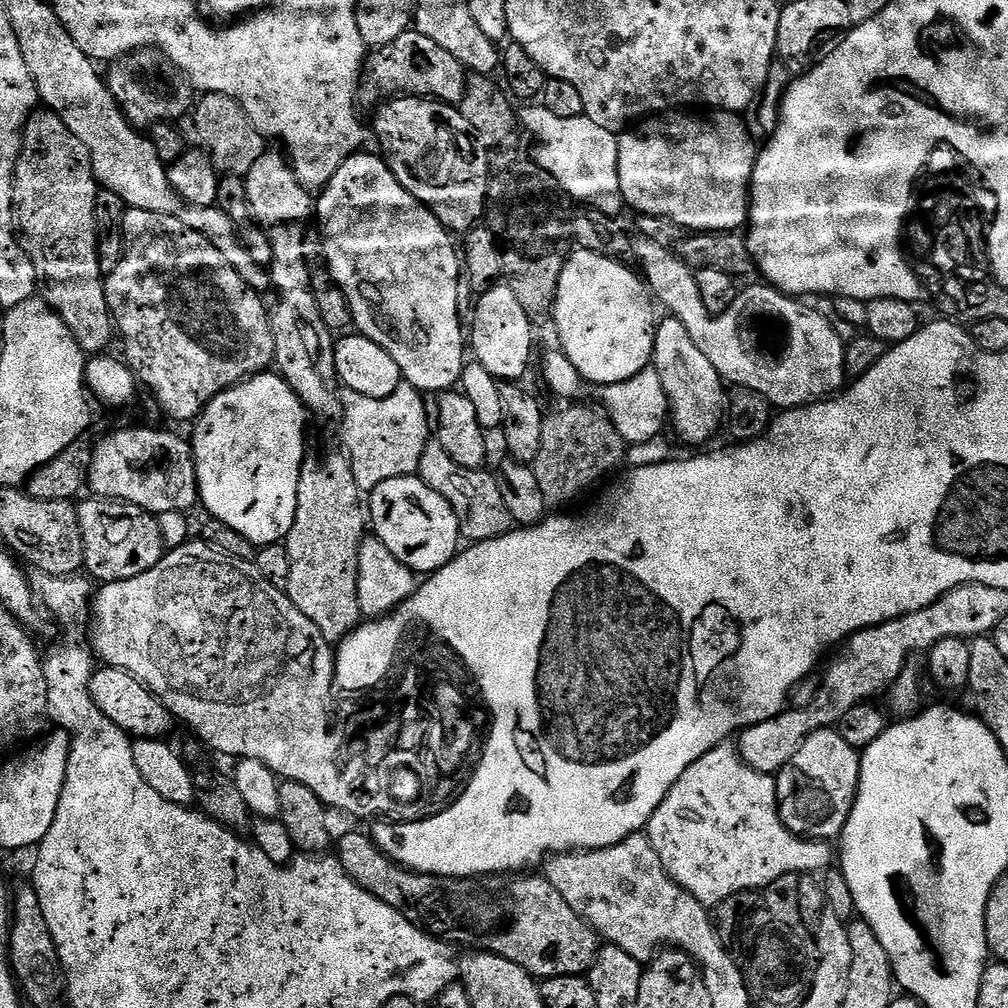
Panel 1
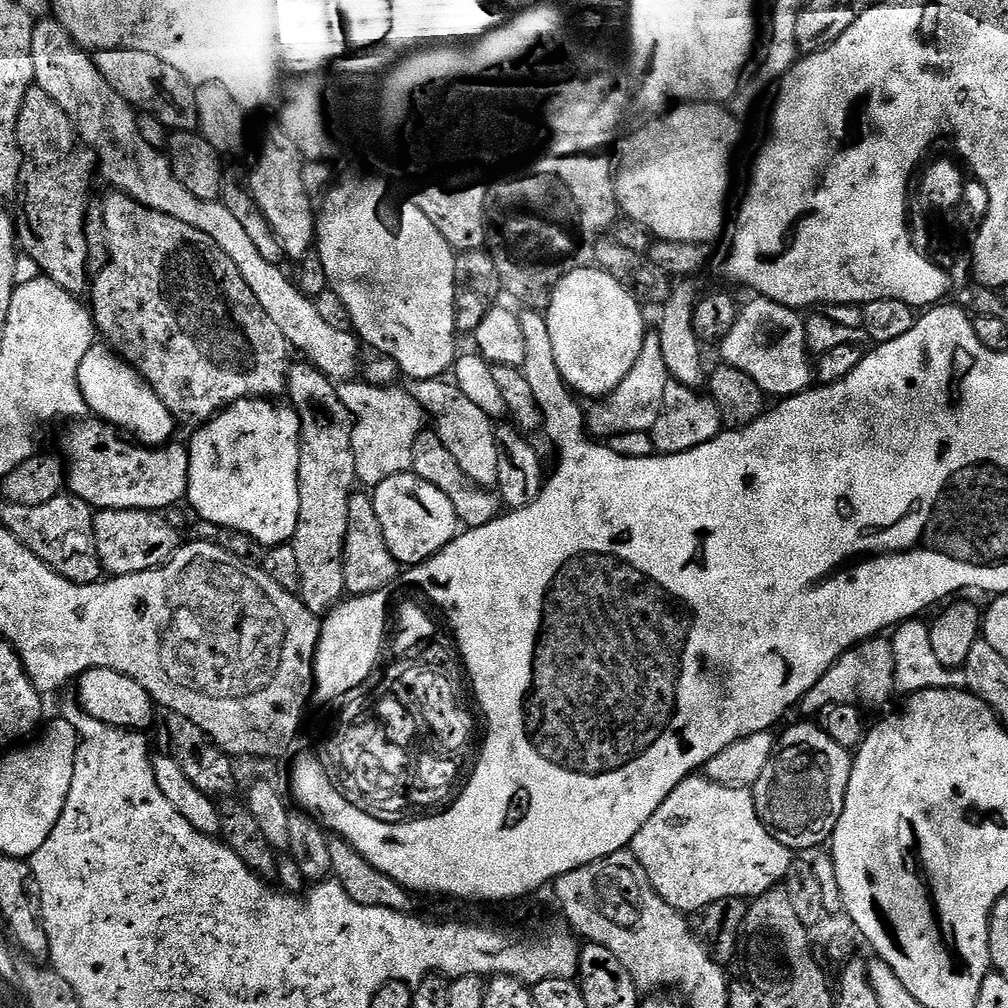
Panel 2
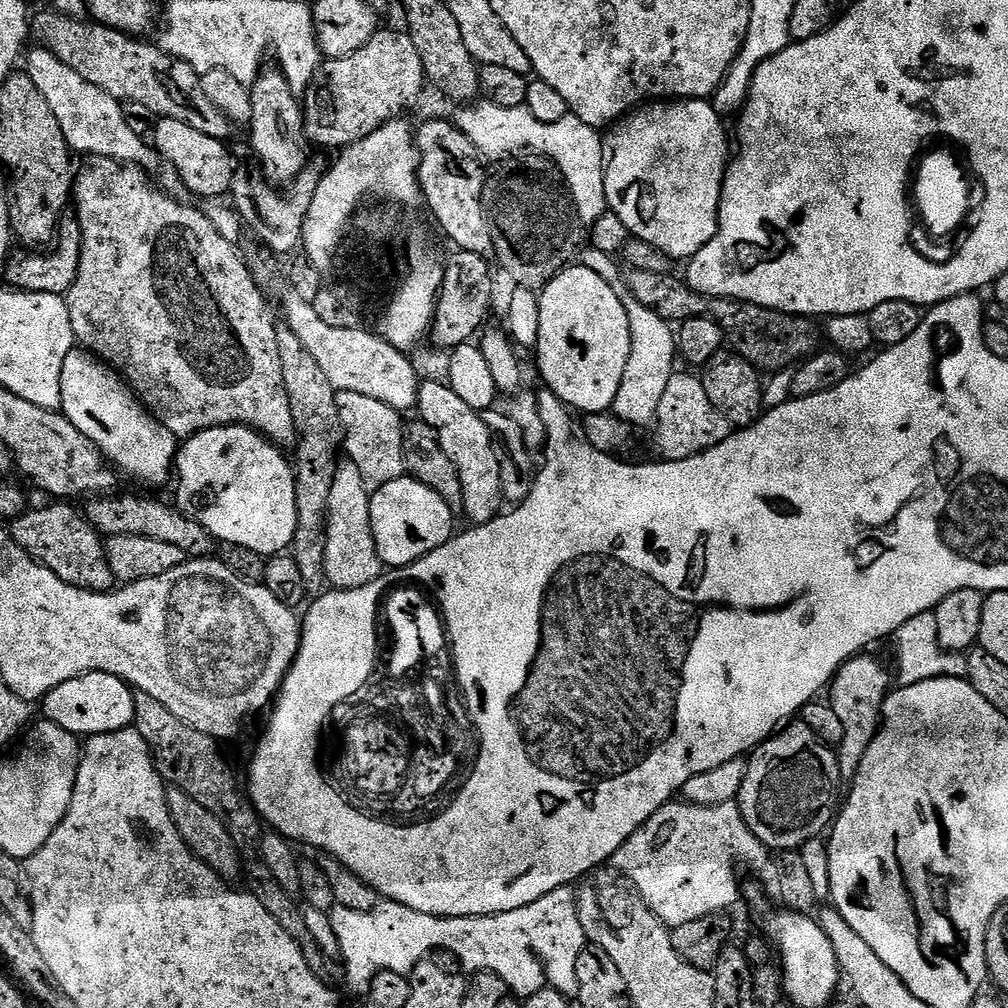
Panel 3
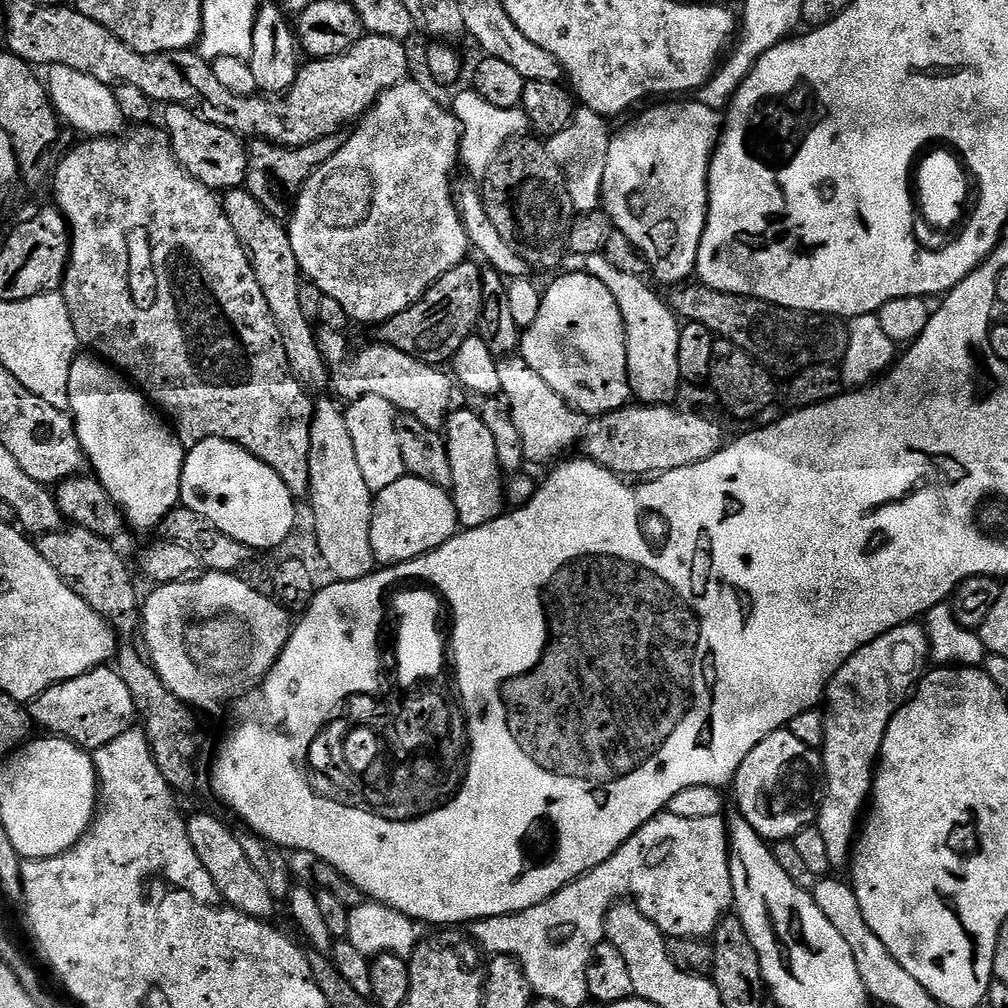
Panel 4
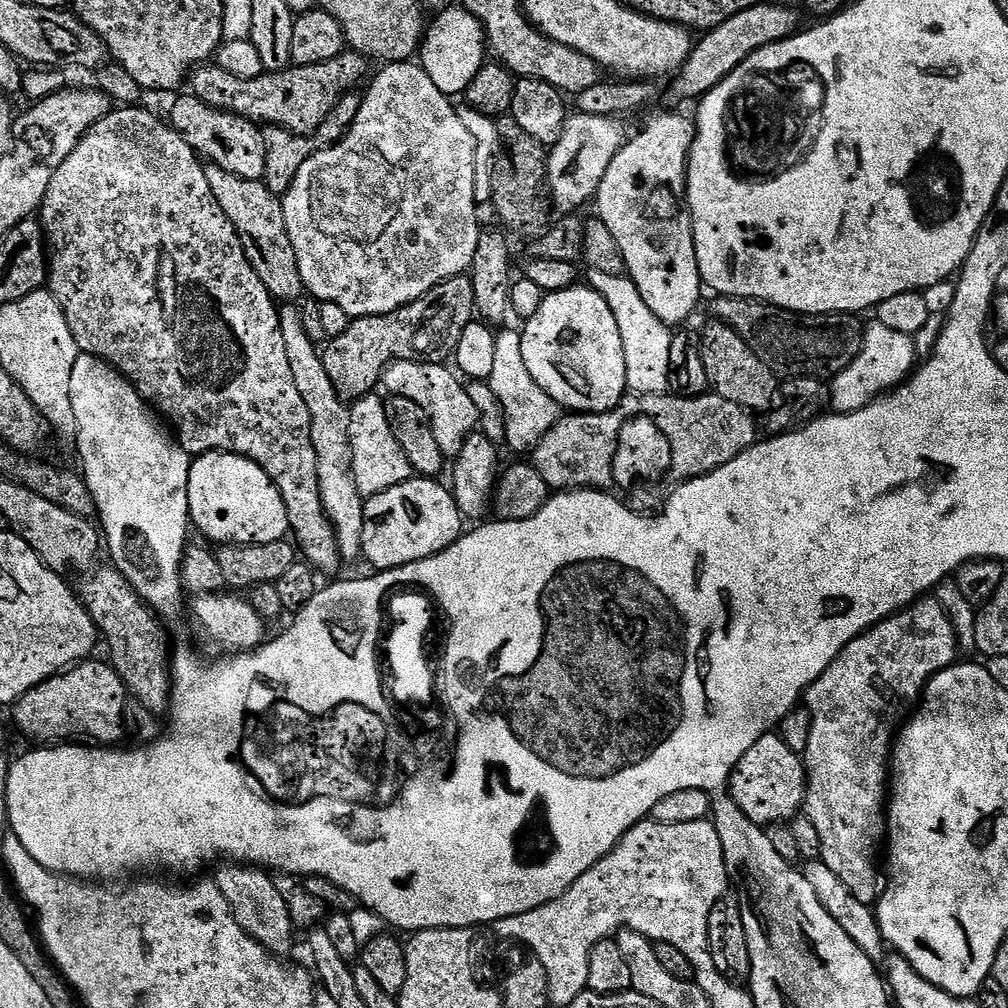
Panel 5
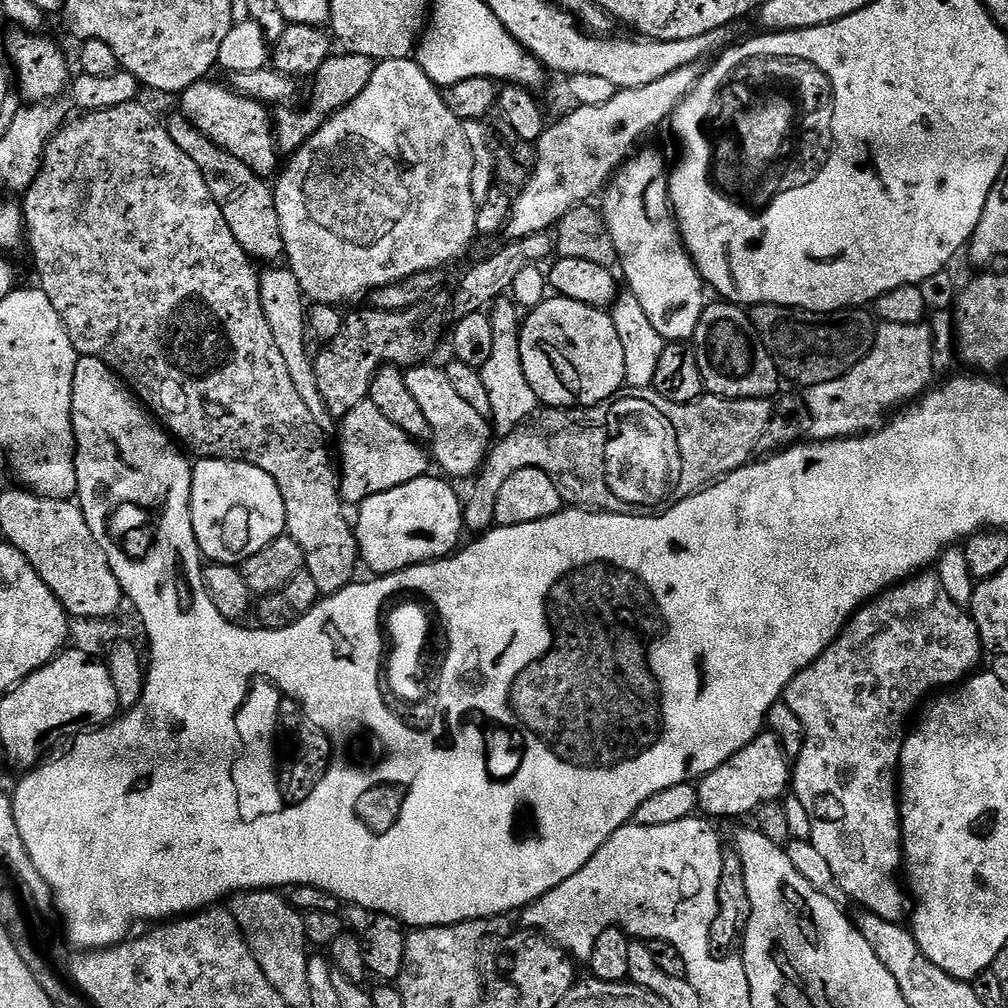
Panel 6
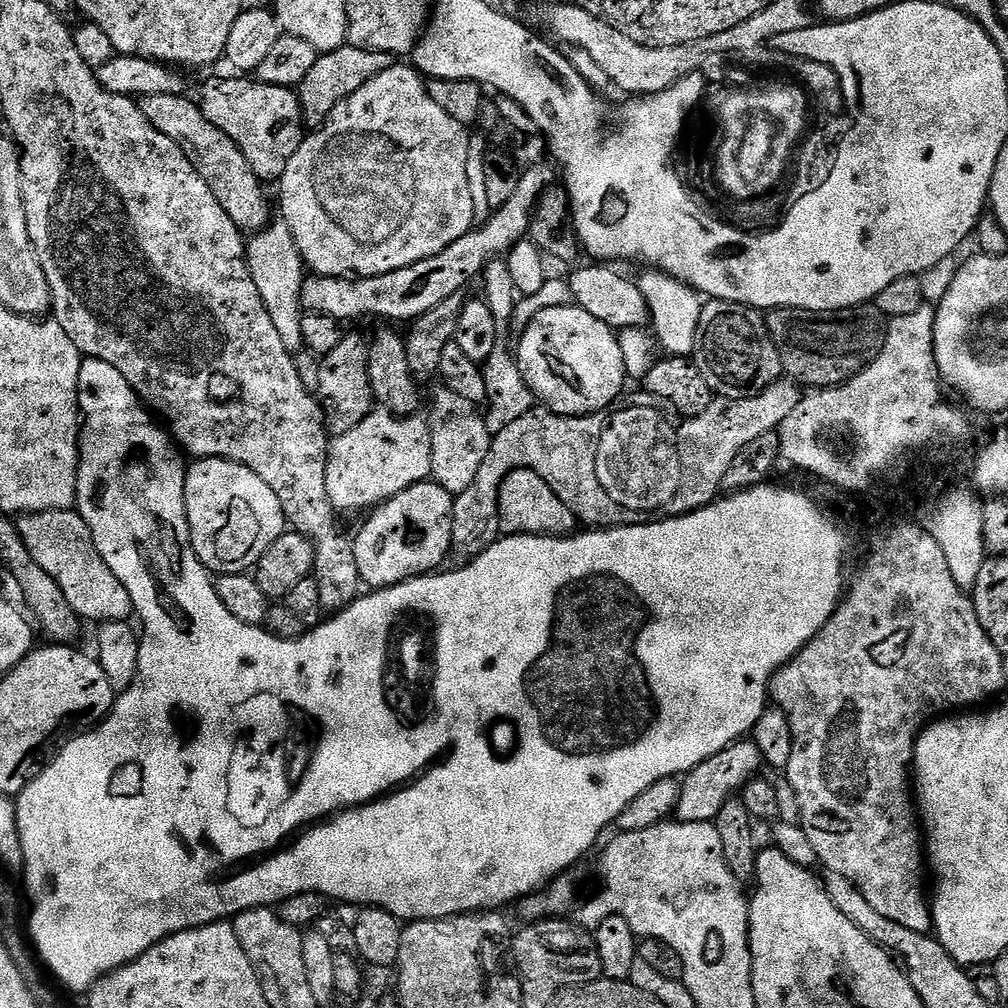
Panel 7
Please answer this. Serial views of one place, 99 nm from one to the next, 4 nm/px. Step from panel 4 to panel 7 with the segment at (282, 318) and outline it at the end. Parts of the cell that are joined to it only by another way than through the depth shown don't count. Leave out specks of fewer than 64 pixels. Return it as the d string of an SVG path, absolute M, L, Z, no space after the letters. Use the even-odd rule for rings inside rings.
M154 94L143 97L139 101L146 122L154 126L166 138L170 138L190 158L194 170L210 186L214 198L218 198L218 206L230 214L233 222L245 233L255 234L269 227L268 200L264 197L265 185L250 170L250 162L238 150L238 146L214 122L210 122L202 114L199 103L195 99L187 100L187 95Z

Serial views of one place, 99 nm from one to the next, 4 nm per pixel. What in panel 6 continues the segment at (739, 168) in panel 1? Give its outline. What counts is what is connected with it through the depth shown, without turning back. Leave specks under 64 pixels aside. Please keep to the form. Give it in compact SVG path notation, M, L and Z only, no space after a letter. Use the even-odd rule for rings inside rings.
M639 152L607 185L602 196L602 215L614 238L618 268L623 283L628 283L627 291L638 298L646 318L650 318L665 342L688 342L695 337L698 318L702 318L706 307L706 285L680 237L668 193L669 169L664 169L664 160L658 153Z

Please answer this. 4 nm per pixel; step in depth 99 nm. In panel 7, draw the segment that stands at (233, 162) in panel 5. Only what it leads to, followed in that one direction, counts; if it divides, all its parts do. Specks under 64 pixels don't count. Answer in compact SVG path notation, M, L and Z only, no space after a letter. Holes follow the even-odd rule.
M255 78L236 79L240 80L212 80L201 90L198 103L202 114L242 150L261 182L279 181L306 135L299 95L293 89L262 84Z

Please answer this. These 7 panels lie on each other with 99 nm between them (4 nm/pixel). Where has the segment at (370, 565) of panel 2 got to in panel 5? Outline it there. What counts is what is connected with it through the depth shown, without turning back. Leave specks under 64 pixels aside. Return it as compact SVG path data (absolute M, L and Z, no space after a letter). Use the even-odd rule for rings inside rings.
M284 306L279 309L280 329L286 342L286 358L290 361L290 371L294 374L294 386L310 410L310 438L314 442L314 454L318 458L318 478L322 490L322 506L330 518L338 538L338 550L341 561L360 560L362 546L362 526L364 525L364 502L354 482L354 450L350 448L350 414L349 405L341 400L326 374L324 357L312 345L308 337L308 328L300 317L296 306Z

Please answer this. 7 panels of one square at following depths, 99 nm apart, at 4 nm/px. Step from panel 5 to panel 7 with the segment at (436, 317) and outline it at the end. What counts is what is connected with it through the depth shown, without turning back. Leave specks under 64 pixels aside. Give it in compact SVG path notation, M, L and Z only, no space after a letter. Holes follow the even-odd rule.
M358 333L341 335L338 346L322 357L314 395L324 411L324 427L332 434L354 430L354 426L373 411L372 387L368 381L368 344Z

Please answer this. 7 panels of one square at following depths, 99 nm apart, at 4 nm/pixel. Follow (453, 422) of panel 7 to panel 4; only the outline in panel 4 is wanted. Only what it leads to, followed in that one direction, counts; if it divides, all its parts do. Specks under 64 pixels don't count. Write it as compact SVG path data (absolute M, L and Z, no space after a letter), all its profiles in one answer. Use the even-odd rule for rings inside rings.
M320 328L318 332L320 349L330 369L330 384L333 389L336 387L335 395L341 401L351 402L359 400L361 396L381 396L401 413L418 418L418 422L428 428L440 430L445 427L445 421L454 408L454 380L447 371L429 364L423 358L417 358L411 352L390 348L383 342L375 342L369 348L362 349L352 360L348 353L348 338L325 328Z

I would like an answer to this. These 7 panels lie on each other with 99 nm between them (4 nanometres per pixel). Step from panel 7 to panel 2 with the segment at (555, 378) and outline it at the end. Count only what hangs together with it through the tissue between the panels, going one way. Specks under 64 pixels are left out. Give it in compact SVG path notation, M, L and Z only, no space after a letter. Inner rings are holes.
M574 268L565 271L556 283L546 309L554 362L558 362L558 370L573 393L588 396L584 398L603 398L618 387L622 378L630 374L634 362L638 362L646 335L645 309L601 268Z

